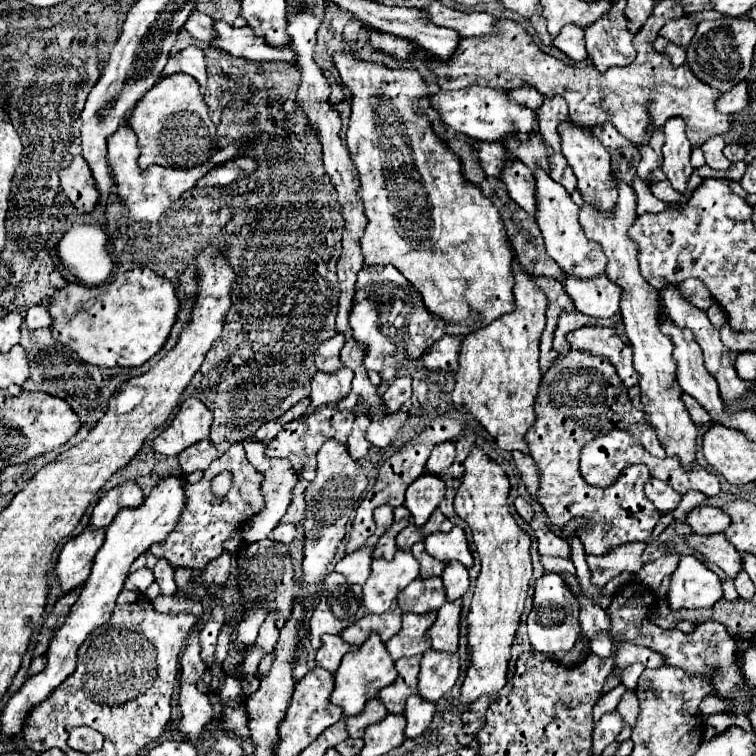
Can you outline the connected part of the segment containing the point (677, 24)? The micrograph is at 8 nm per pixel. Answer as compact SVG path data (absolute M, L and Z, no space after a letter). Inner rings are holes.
M682 16L678 20L670 20L660 28L660 36L666 38L668 42L676 44L676 46L688 46L688 42L692 40L694 32L696 32L698 22L690 20L688 16Z

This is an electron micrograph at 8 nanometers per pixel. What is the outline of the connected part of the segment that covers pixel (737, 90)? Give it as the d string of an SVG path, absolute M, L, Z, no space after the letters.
M740 82L736 84L728 94L722 94L720 96L720 102L716 102L716 108L724 114L734 114L734 112L740 112L742 108L746 108L750 104L752 96L748 92L748 82Z

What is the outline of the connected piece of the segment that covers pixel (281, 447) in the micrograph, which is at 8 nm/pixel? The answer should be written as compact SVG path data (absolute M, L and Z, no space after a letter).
M320 406L316 410L312 410L308 416L302 416L290 424L284 424L280 430L280 434L266 446L266 456L268 458L286 458L292 466L292 472L302 478L302 480L312 480L316 476L316 454L320 450L320 446L334 438L340 444L346 444L346 438L352 430L352 412L348 410L336 410L336 408L326 408Z

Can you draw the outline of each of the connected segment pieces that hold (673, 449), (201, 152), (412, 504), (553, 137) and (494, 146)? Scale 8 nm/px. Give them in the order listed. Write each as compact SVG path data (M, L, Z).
M616 180L618 184L618 206L616 214L602 214L596 212L596 208L582 204L580 208L580 224L586 232L586 236L602 246L602 250L608 256L606 274L622 288L622 300L620 300L620 314L624 320L624 328L628 334L628 340L634 348L634 368L640 374L640 392L642 392L642 412L646 416L646 422L656 430L656 436L666 450L668 456L678 458L680 466L684 470L690 470L696 464L696 440L698 440L698 428L692 422L682 398L682 388L676 382L676 360L672 358L674 344L668 336L660 332L660 298L658 290L648 286L644 276L638 270L638 258L636 258L636 246L632 246L632 240L628 238L628 230L636 220L636 192L630 184Z
M172 74L162 78L144 98L136 104L128 124L138 136L140 168L152 164L166 168L194 168L202 166L212 152L216 152L216 126L208 116L208 106L202 98L200 86L186 74Z
M420 474L406 490L406 506L412 512L414 524L424 526L430 514L438 508L444 496L444 480L436 474Z
M546 98L544 106L540 108L538 114L538 126L544 142L554 150L560 152L560 134L558 134L558 124L568 120L568 110L564 106L562 98Z
M476 142L474 148L478 152L480 168L488 176L500 176L500 170L504 168L506 162L508 148L502 142Z

